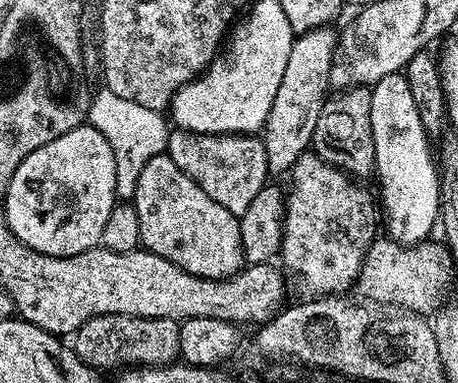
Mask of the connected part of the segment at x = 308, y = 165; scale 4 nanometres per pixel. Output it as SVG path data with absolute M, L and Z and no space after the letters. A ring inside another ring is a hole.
M312 151L299 155L299 159L287 174L287 180L289 193L287 189L284 194L285 220L281 227L280 264L286 274L297 273L297 289L301 295L344 294L348 290L345 288L348 285L350 288L361 274L365 253L378 236L379 209L375 204L374 194L372 197L361 186L364 184L360 180L350 177L339 167L327 163L319 154Z

